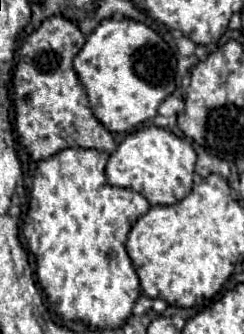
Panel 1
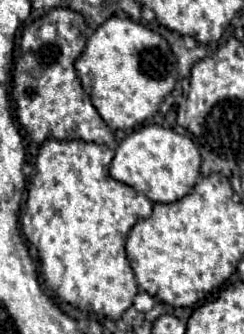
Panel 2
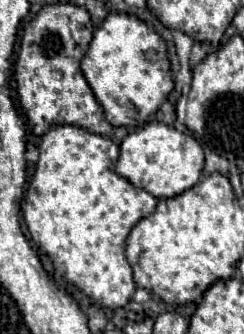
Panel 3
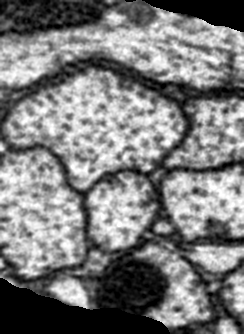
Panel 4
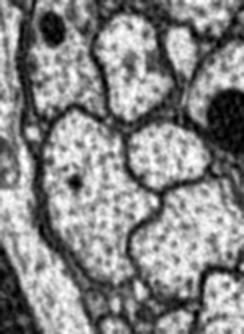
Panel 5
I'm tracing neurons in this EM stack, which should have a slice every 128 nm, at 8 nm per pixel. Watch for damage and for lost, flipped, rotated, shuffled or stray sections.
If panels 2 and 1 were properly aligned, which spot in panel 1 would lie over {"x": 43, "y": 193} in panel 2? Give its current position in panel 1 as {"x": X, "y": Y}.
{"x": 43, "y": 193}

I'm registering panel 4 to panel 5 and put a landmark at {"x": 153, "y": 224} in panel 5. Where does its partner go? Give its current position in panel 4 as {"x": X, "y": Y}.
{"x": 58, "y": 180}

